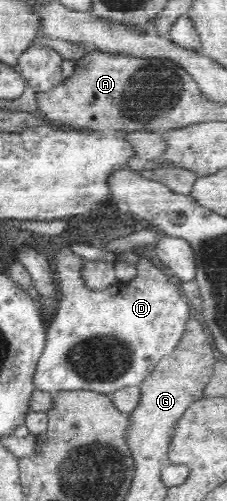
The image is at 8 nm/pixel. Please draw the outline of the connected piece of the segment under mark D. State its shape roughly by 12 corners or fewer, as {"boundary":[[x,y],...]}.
{"boundary":[[58,254],[38,390],[140,385],[187,298],[151,261],[101,291]]}

